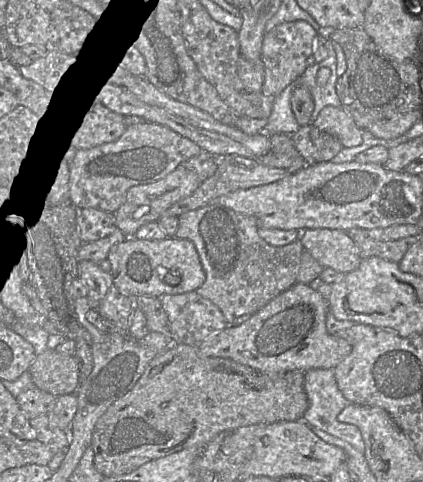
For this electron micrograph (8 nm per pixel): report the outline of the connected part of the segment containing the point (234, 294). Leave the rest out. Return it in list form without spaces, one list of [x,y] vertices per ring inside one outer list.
[[[219,204],[189,210],[178,219],[175,237],[194,243],[206,274],[205,282],[196,292],[218,306],[228,324],[242,315],[259,311],[297,283],[304,251],[300,239],[284,246],[270,245],[259,236],[255,218]]]

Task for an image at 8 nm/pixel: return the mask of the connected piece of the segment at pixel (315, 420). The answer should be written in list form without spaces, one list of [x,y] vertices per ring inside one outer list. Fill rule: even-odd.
[[[320,368],[307,371],[304,379],[304,390],[308,397],[309,406],[301,420],[310,427],[315,427],[350,443],[354,448],[365,455],[365,444],[359,428],[355,425],[341,423],[337,420],[339,413],[349,406],[351,402],[344,397],[338,388],[334,369]]]

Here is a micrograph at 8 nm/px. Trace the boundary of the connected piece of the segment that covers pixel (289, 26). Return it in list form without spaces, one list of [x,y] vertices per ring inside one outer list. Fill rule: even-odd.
[[[304,20],[285,22],[265,32],[261,61],[264,65],[264,83],[261,92],[278,96],[289,84],[301,76],[309,65],[318,33]]]

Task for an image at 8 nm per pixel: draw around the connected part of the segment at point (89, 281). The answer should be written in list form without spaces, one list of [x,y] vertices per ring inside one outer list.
[[[84,260],[78,263],[78,275],[88,287],[89,307],[98,309],[101,300],[113,284],[112,275],[102,270],[99,264]]]

